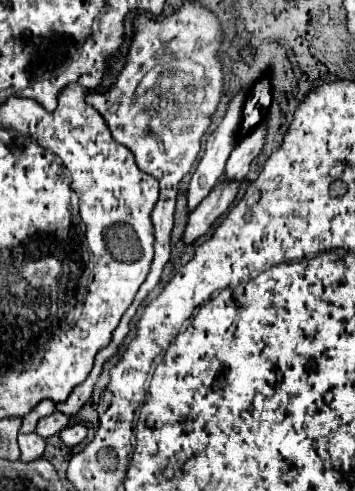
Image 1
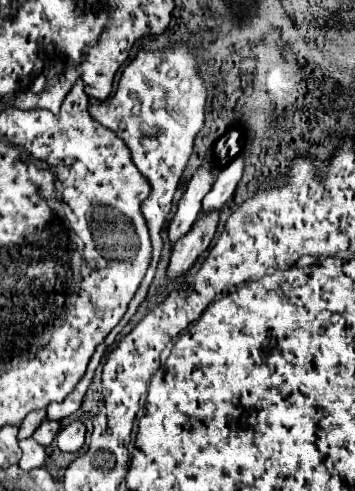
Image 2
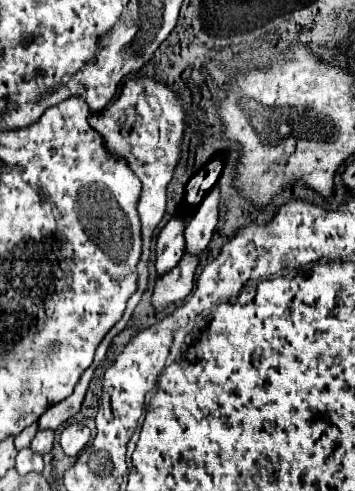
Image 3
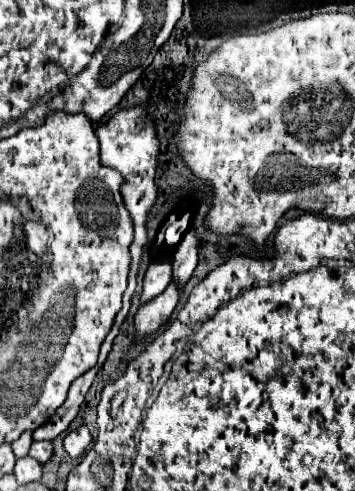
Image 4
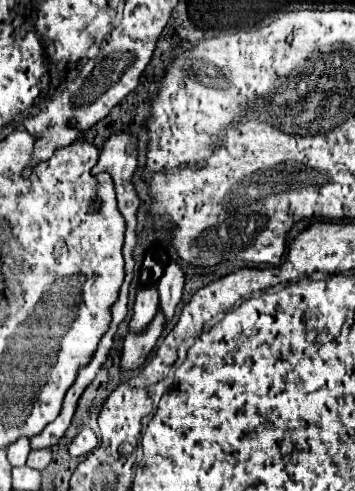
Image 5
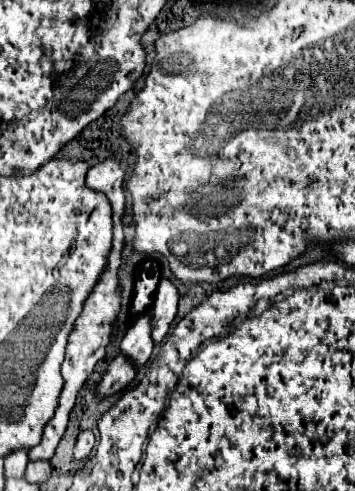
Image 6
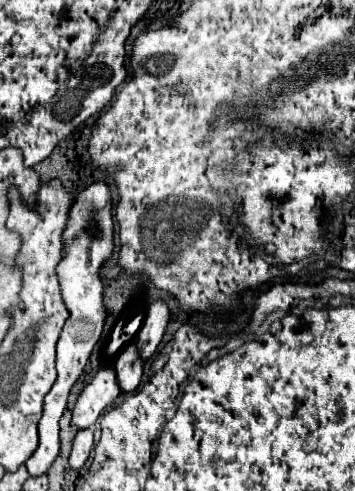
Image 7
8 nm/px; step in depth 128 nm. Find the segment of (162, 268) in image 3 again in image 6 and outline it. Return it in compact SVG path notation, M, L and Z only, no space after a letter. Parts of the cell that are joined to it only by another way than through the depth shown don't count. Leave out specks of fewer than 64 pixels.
M150 312L138 314L138 316L130 322L128 332L126 332L126 336L124 336L122 344L120 344L122 354L126 354L126 356L136 364L136 368L142 368L142 366L146 364L146 360L150 358L152 348L154 348L150 324L152 324Z

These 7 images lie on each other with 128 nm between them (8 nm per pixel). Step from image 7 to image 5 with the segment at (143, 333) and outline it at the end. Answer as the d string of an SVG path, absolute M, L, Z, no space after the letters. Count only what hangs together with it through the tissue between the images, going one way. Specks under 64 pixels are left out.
M174 262L170 264L160 282L158 282L158 294L160 294L160 310L164 312L166 320L172 320L174 316L174 308L176 304L180 302L180 296L182 296L182 288L184 288L184 280L186 280L186 274L184 274L184 268Z

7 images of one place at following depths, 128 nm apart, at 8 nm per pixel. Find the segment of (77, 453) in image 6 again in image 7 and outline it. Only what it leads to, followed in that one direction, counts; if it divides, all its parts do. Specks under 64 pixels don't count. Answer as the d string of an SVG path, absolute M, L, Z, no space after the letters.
M80 430L74 438L74 444L72 444L72 454L70 454L70 468L78 470L86 464L88 456L90 456L90 450L92 450L92 444L94 444L94 436L92 436L92 430Z

